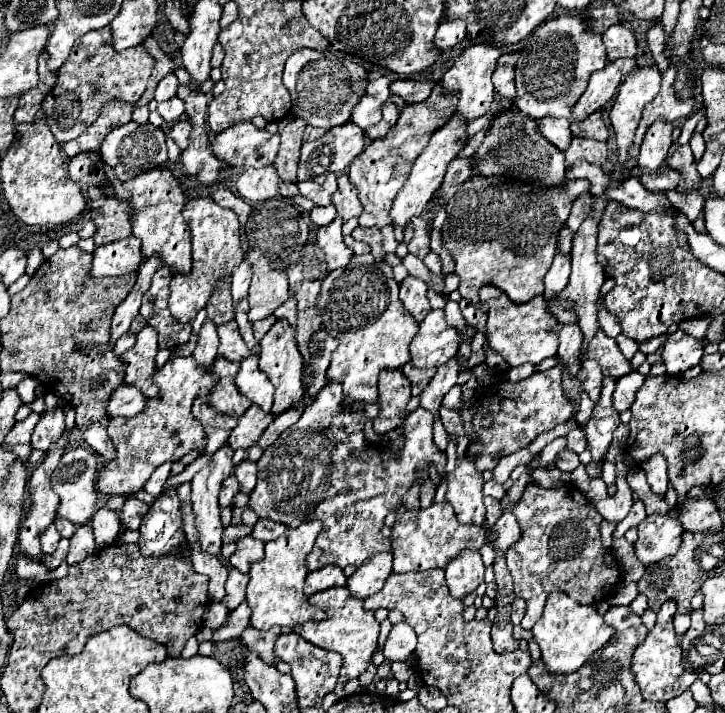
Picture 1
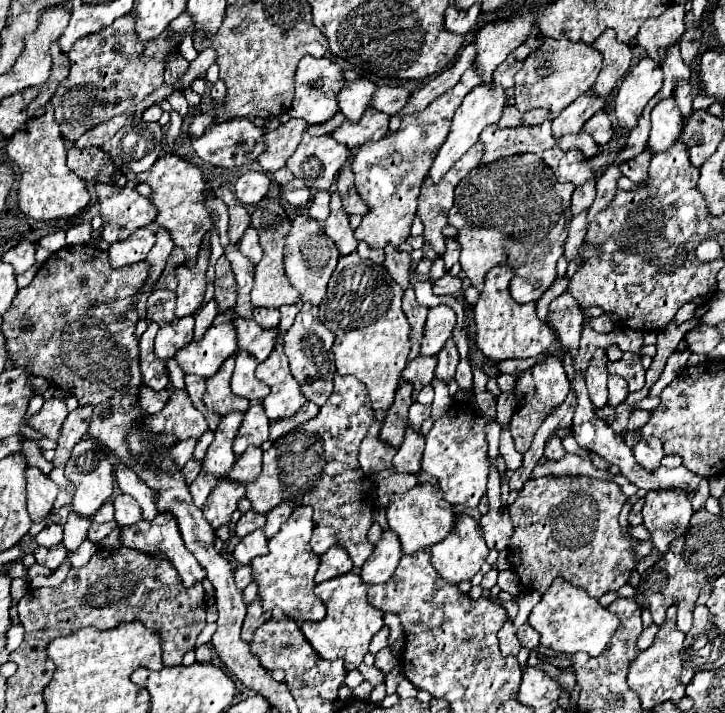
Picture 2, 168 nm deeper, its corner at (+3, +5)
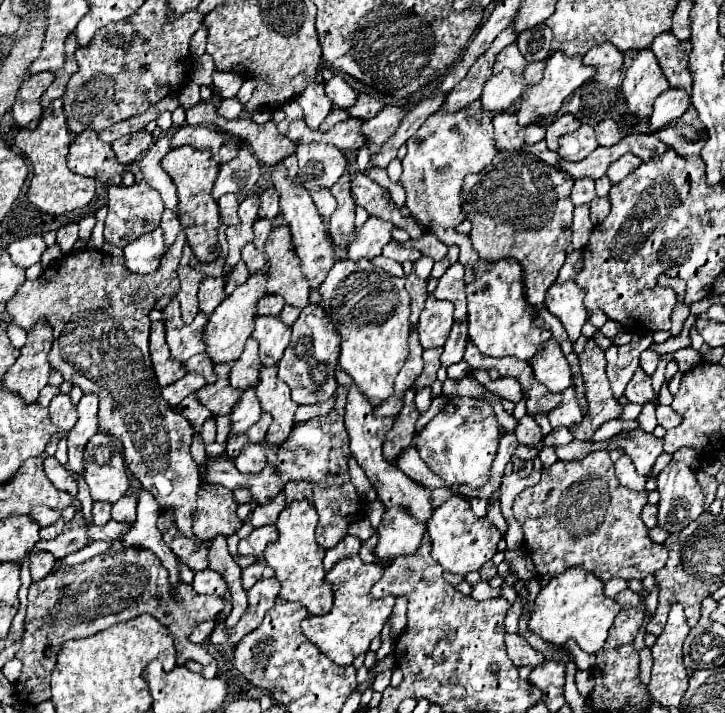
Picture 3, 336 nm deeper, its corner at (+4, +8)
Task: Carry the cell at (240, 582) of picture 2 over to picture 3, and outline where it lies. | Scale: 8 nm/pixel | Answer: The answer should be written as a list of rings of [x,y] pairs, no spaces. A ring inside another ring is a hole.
[[[254,562],[254,564],[250,564],[248,568],[244,568],[242,570],[242,586],[244,586],[244,590],[248,590],[248,588],[252,588],[258,580],[260,580],[260,576],[262,576],[262,572],[264,572],[264,562]]]

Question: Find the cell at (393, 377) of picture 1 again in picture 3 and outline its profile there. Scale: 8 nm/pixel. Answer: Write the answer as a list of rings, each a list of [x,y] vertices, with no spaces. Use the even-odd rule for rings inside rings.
[[[408,388],[404,392],[404,406],[400,410],[400,414],[396,416],[396,422],[392,426],[392,430],[386,434],[386,442],[384,442],[384,458],[388,462],[394,462],[394,458],[400,454],[400,450],[408,448],[412,444],[412,436],[414,436],[414,424],[418,420],[418,410],[414,406],[414,388]]]

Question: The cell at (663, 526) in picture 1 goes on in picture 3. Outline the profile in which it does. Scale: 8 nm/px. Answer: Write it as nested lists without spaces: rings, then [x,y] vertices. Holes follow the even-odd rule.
[[[670,464],[656,476],[658,484],[658,524],[660,528],[680,532],[684,526],[694,522],[704,510],[704,494],[696,482],[696,474],[686,464]]]

